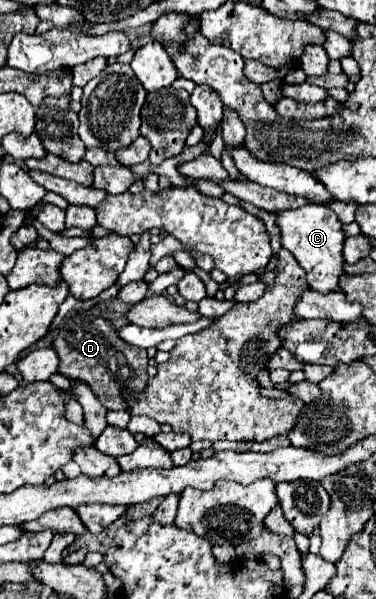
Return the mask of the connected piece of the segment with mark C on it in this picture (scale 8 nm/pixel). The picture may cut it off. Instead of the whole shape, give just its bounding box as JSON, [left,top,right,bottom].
[276,204,344,294]

